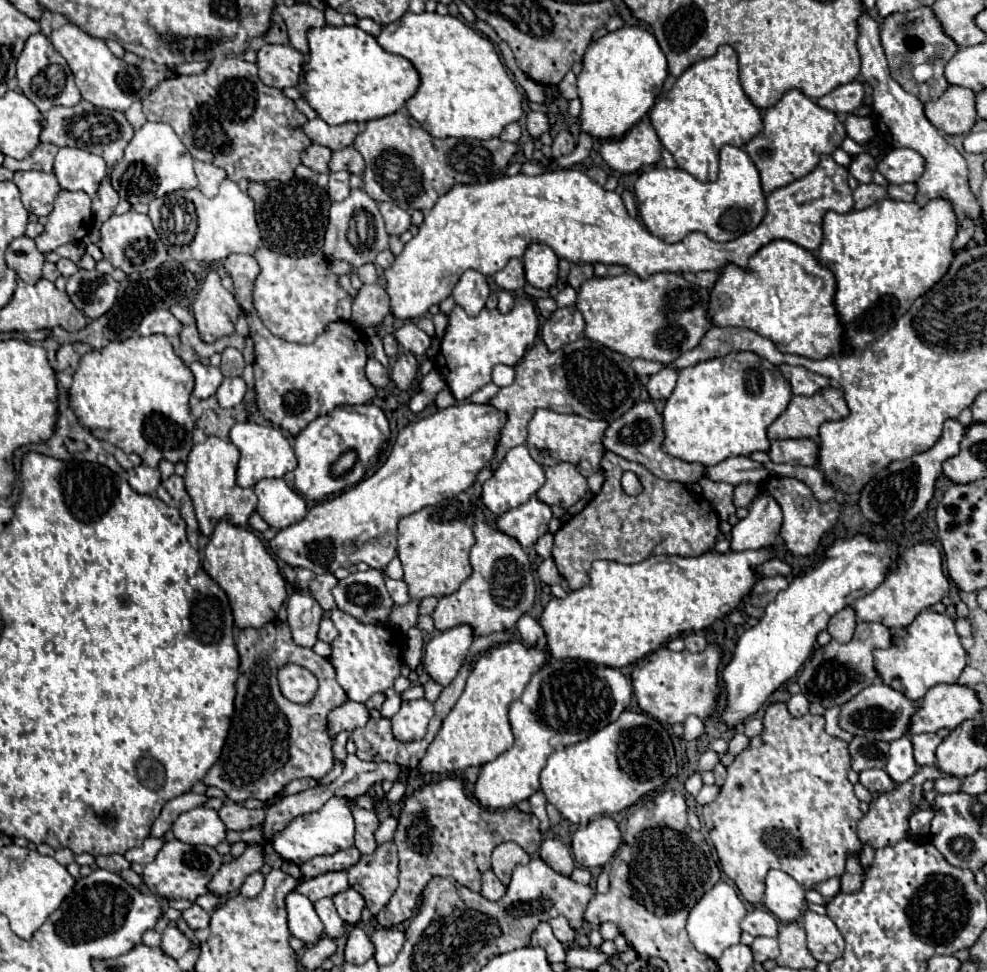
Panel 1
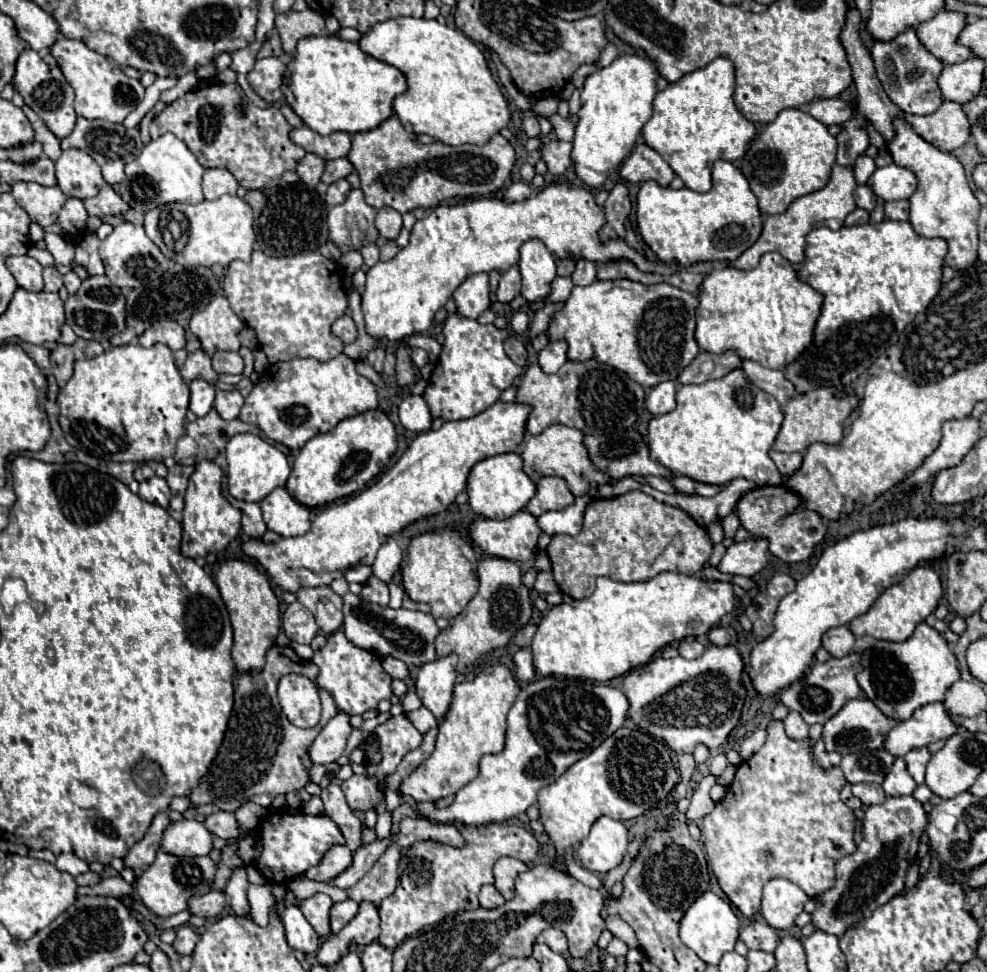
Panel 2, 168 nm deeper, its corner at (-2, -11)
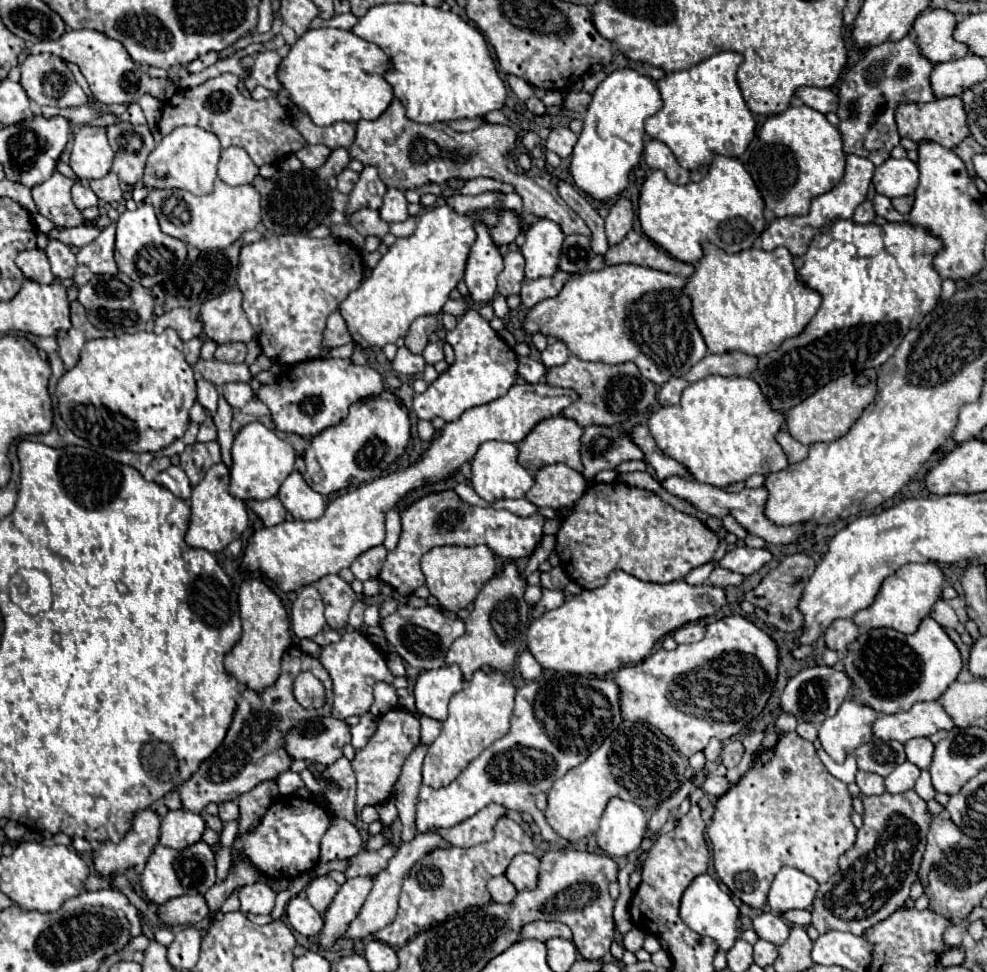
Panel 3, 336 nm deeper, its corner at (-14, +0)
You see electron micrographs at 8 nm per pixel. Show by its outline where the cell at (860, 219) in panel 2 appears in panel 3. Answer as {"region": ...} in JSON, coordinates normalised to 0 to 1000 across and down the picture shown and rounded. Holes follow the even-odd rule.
{"region":[[[875,206],[869,214],[867,214],[867,218],[865,218],[865,228],[869,228],[869,230],[881,230],[883,226],[888,224],[888,220],[886,220],[886,214],[883,214],[883,208],[881,206]]]}

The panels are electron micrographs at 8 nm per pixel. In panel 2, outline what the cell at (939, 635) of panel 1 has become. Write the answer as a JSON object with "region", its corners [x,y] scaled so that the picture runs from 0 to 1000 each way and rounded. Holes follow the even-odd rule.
{"region":[[[932,641],[924,655],[914,662],[900,662],[900,666],[883,670],[881,676],[879,668],[873,670],[871,682],[873,690],[867,694],[867,699],[875,717],[888,723],[888,727],[906,742],[916,742],[930,727],[954,721],[960,707],[973,699],[969,676],[958,657],[954,657],[954,653],[938,641]]]}

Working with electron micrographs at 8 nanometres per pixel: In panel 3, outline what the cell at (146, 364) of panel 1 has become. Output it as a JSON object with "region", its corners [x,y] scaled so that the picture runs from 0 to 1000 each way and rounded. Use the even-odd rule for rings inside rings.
{"region":[[[170,337],[164,344],[138,342],[118,348],[89,350],[83,358],[79,374],[61,389],[57,407],[61,412],[61,426],[67,438],[93,459],[134,465],[162,465],[186,449],[193,434],[190,422],[199,414],[199,391],[195,377],[186,370],[184,350]]]}

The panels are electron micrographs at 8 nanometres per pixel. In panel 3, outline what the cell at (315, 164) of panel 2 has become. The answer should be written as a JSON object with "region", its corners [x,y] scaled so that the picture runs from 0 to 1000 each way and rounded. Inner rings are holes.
{"region":[[[320,148],[320,150],[308,150],[304,156],[300,156],[302,165],[308,169],[308,173],[312,175],[322,175],[334,160],[334,152],[328,148]]]}

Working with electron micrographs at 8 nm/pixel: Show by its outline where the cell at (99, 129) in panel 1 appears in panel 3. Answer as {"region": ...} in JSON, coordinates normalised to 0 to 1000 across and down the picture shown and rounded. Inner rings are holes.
{"region":[[[118,126],[107,130],[107,138],[118,158],[113,177],[118,177],[126,189],[138,191],[146,179],[148,160],[156,154],[156,142],[150,130]]]}

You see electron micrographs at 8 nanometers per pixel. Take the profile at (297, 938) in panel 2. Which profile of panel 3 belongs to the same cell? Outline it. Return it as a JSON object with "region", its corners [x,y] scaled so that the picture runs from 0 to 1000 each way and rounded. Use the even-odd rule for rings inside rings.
{"region":[[[298,922],[290,932],[290,944],[292,951],[304,959],[306,963],[318,965],[324,961],[328,953],[328,944],[314,932],[314,928],[308,922]]]}

